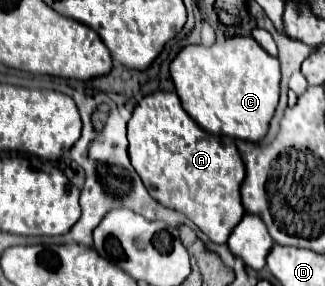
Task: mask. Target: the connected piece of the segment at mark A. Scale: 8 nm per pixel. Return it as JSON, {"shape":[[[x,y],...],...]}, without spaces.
{"shape":[[[163,90],[145,96],[135,106],[127,130],[129,130],[131,164],[141,176],[149,194],[163,206],[185,214],[215,244],[225,244],[229,234],[245,214],[245,208],[241,204],[241,194],[239,194],[239,188],[245,178],[245,164],[235,146],[235,140],[227,136],[213,136],[203,128],[199,128],[189,118],[189,114],[185,114],[185,110],[181,108],[179,96],[175,92],[163,92]]]}

